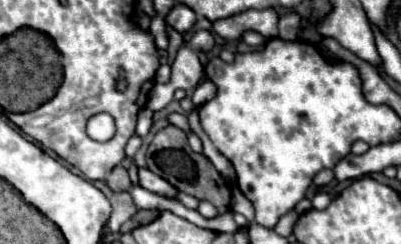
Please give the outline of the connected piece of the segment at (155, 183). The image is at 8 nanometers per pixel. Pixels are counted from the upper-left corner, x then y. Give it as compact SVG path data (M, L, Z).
M139 169L139 185L151 193L157 193L161 197L169 197L169 199L177 199L177 189L161 179L159 175L153 175L149 169Z

